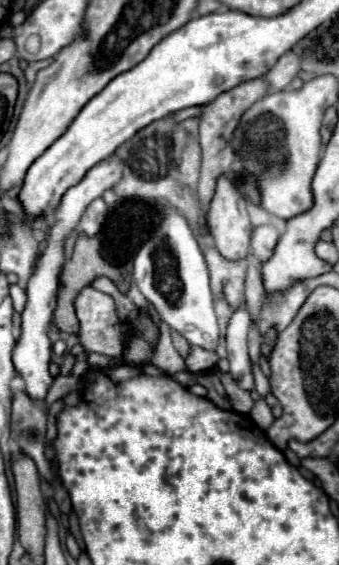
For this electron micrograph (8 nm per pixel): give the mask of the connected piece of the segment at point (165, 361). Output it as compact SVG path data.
M161 324L159 328L159 342L157 346L153 348L153 358L151 358L151 364L157 366L159 370L163 370L165 374L173 376L181 370L185 370L185 360L177 354L177 350L173 348L173 342L171 342L171 332L167 330L165 324Z

